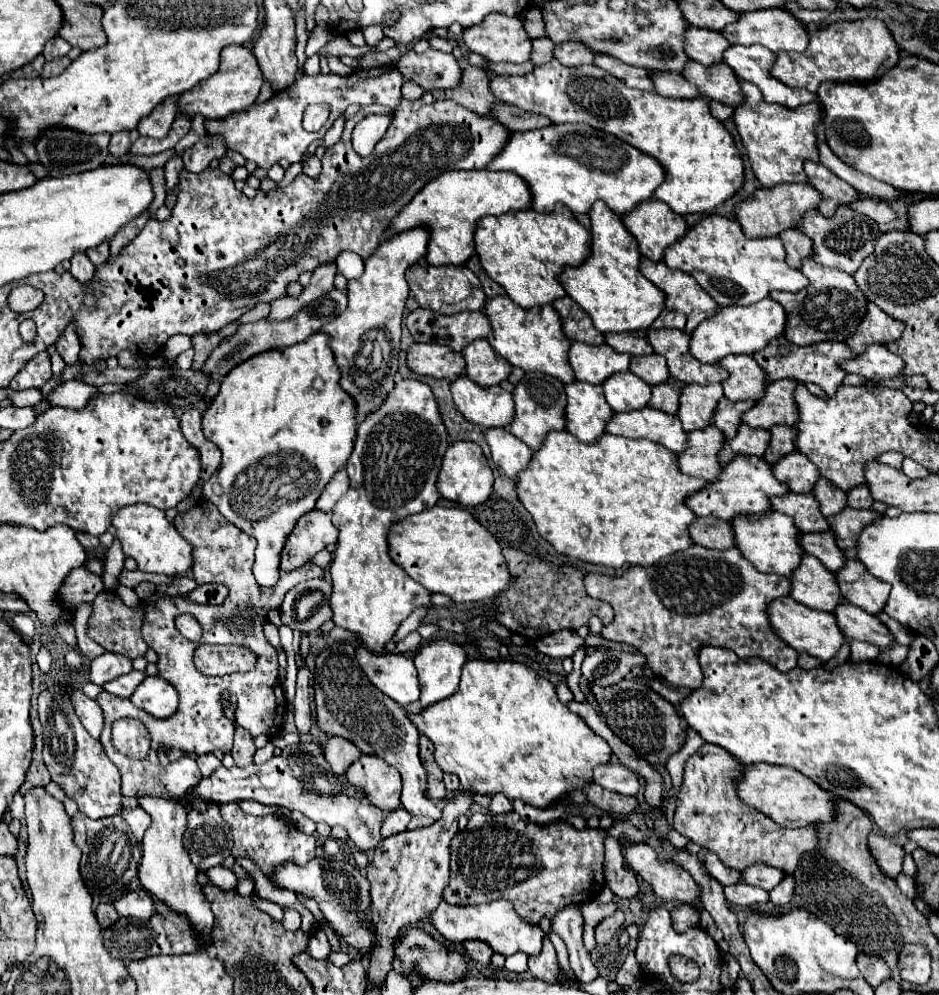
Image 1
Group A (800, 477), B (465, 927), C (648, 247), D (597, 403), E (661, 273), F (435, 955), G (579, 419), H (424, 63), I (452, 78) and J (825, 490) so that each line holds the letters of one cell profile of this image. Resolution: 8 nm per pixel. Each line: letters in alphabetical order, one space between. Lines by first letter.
A
B
C
D G
E
F
H I
J

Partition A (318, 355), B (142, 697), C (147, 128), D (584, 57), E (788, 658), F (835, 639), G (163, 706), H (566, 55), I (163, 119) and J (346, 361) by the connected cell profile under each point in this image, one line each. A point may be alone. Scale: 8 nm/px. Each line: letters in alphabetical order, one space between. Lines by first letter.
A
B G
C I
D H
E
F
J

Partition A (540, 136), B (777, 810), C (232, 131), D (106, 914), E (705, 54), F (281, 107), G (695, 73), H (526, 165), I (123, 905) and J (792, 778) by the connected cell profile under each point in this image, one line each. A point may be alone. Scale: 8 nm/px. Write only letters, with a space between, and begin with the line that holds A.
A H
B J
C F
D
E
G
I

